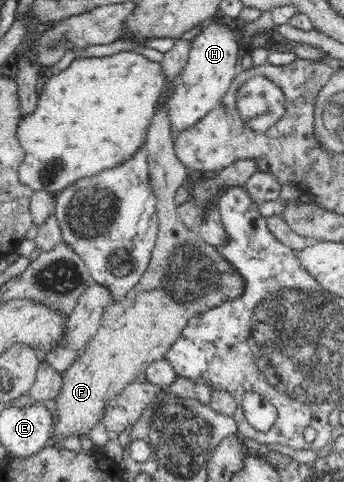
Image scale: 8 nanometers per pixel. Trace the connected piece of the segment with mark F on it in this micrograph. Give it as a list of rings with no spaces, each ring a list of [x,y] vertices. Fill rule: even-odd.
[[[178,40],[171,50],[163,54],[161,70],[165,76],[165,87],[160,94],[162,97],[153,111],[153,117],[149,121],[145,135],[144,149],[148,156],[150,186],[156,195],[156,212],[158,217],[158,239],[155,243],[155,251],[147,271],[142,275],[141,281],[122,300],[111,301],[104,309],[99,329],[91,338],[91,341],[81,351],[79,357],[62,373],[61,391],[53,399],[55,404],[55,422],[51,425],[50,448],[61,448],[61,443],[67,437],[90,437],[90,432],[101,423],[104,418],[106,407],[122,393],[124,387],[136,380],[136,377],[149,367],[155,360],[163,360],[164,355],[171,349],[171,345],[177,341],[187,321],[197,312],[208,308],[215,308],[229,299],[239,297],[243,291],[243,278],[231,268],[231,264],[219,254],[215,246],[203,242],[203,239],[195,233],[194,229],[188,228],[180,219],[176,203],[176,191],[187,180],[191,173],[190,169],[179,162],[175,156],[174,141],[171,131],[169,115],[169,99],[173,95],[175,83],[184,70],[188,61],[190,42]]]

